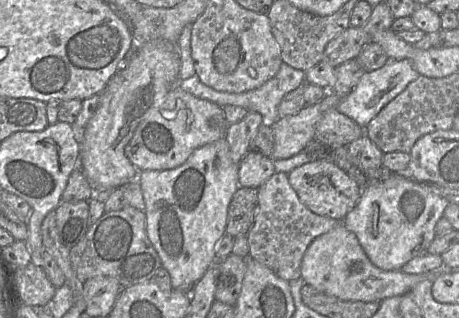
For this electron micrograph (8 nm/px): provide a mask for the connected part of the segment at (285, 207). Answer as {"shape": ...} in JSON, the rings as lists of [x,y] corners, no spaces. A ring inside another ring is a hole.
{"shape":[[[274,173],[259,189],[257,213],[247,233],[249,256],[270,268],[279,278],[294,281],[301,277],[303,255],[317,237],[334,229],[340,221],[310,211],[291,187],[288,174]]]}

